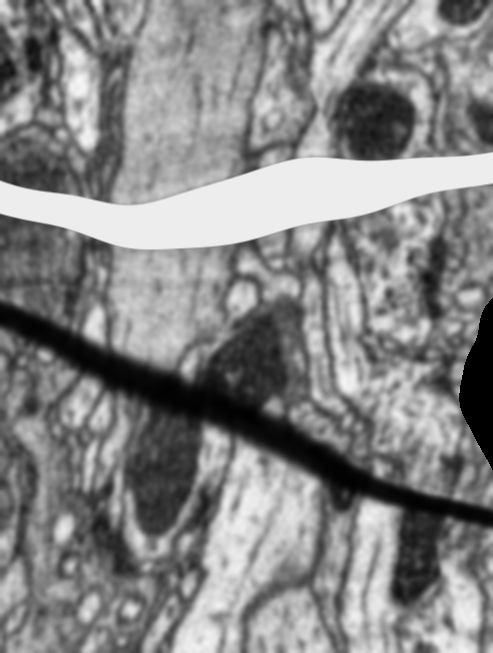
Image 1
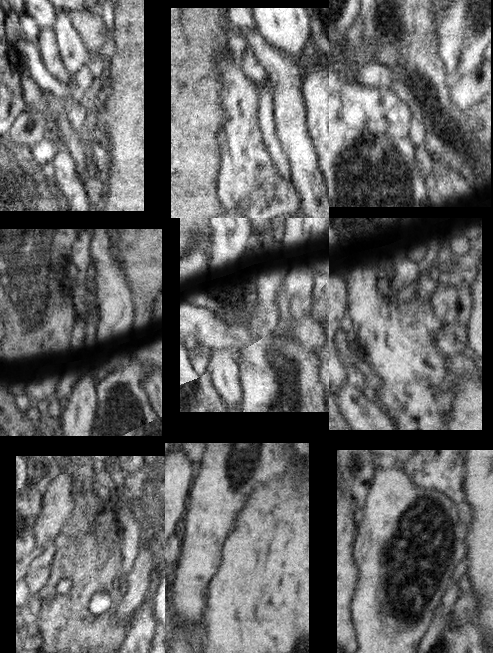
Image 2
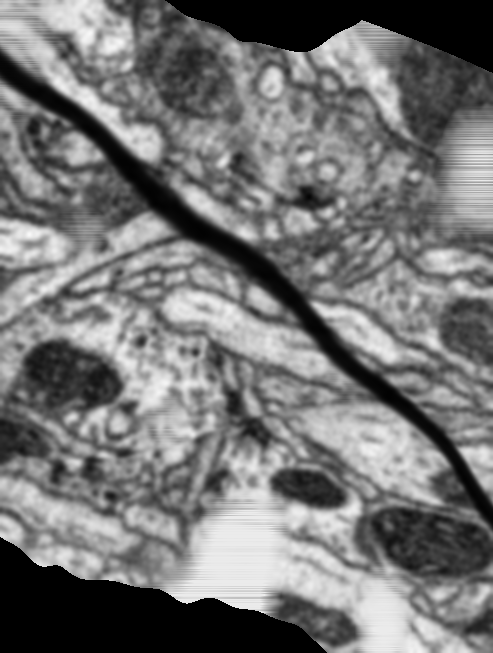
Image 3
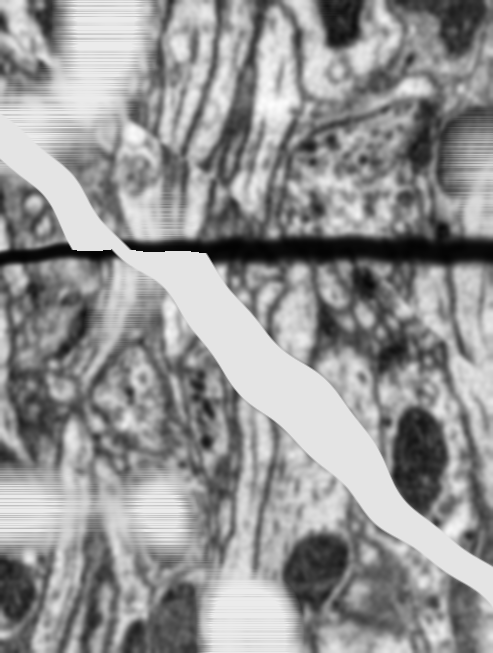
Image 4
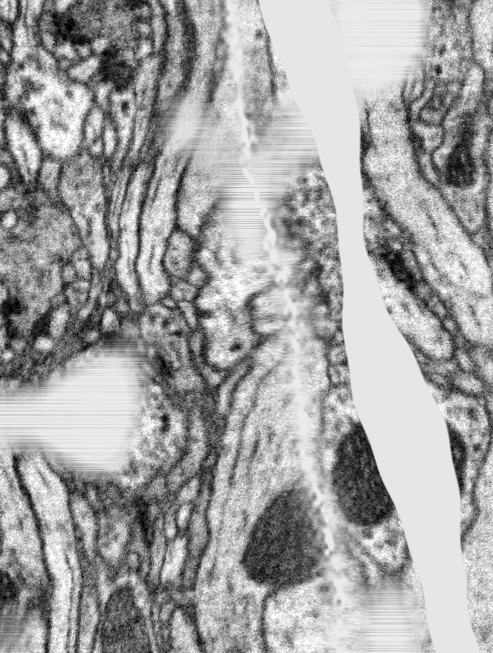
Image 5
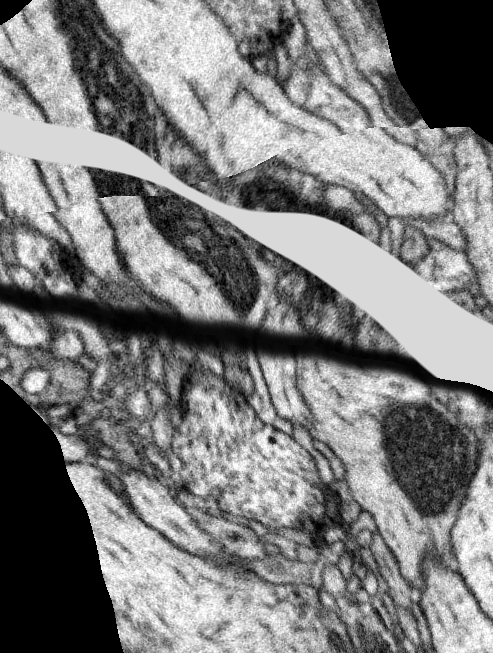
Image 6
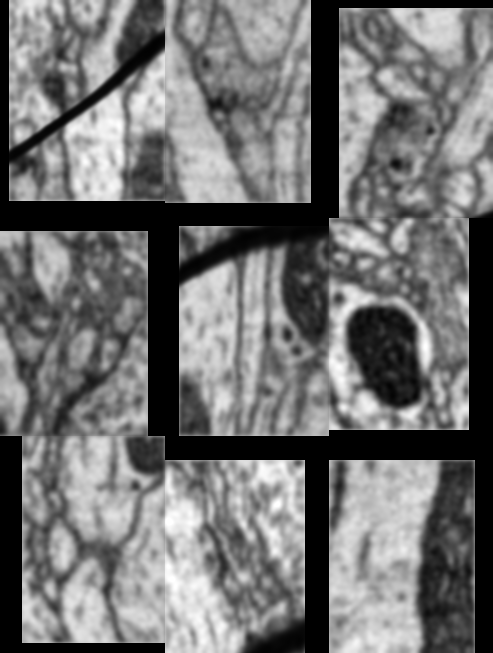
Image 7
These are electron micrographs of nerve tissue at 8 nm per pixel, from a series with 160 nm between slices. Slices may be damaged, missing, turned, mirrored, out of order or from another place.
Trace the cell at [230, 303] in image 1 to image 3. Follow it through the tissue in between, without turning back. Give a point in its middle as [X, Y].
[227, 284]

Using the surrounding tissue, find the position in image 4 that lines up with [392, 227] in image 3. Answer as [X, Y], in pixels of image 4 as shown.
[83, 422]

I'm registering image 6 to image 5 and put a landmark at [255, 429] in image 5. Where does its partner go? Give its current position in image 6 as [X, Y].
[337, 417]

